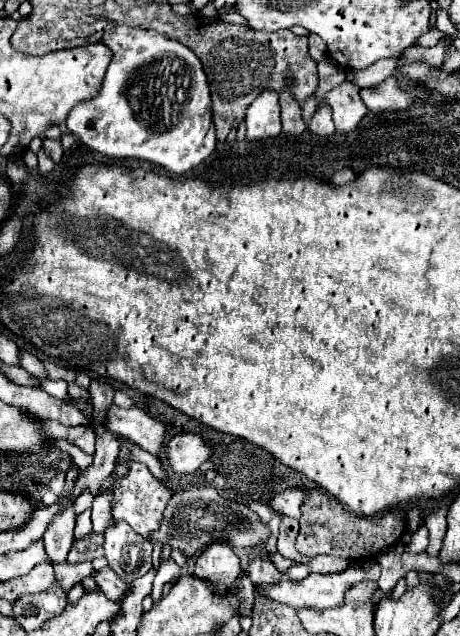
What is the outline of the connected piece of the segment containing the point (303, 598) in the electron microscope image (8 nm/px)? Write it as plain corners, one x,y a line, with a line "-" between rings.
351,566
343,572
335,574
309,574
301,582
291,582
285,574
279,584
275,586
261,586
265,596
293,606
293,608
311,608
311,610
325,610
339,606
345,598
345,592
355,586
357,582
365,580
365,570
359,566

